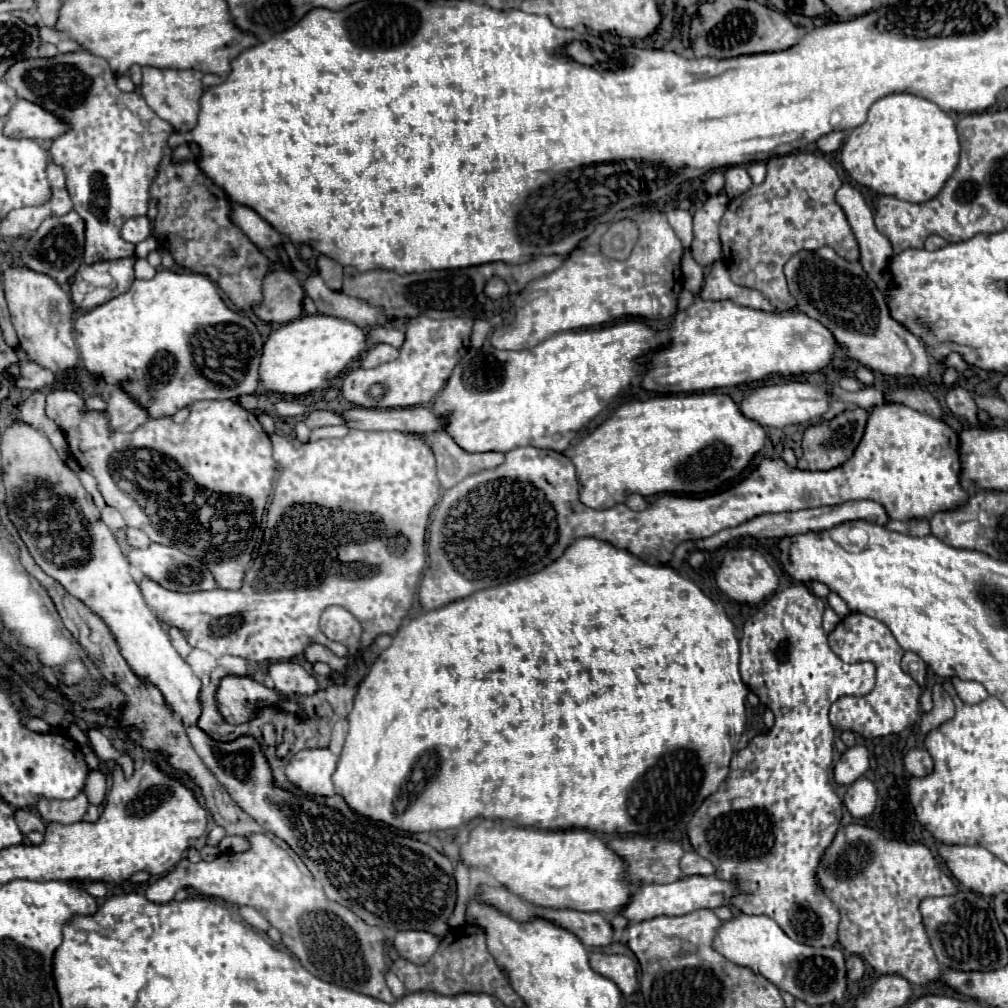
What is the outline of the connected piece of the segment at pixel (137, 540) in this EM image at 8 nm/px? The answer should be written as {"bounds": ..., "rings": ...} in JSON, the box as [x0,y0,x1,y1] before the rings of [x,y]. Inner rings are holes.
{"bounds":[126,528,150,548],"rings":[[[126,528],[126,540],[132,548],[148,548],[150,546],[150,538],[136,528]]]}

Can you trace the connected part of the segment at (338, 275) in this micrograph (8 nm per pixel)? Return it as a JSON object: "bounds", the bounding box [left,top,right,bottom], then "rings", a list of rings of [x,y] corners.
{"bounds":[316,254,342,290],"rings":[[[320,254],[316,260],[316,266],[318,266],[318,274],[322,276],[328,288],[334,288],[334,290],[342,288],[342,266],[336,260]]]}

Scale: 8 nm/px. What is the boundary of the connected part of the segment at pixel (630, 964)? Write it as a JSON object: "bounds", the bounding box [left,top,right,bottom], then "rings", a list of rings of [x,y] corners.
{"bounds":[590,952,638,996],"rings":[[[594,952],[594,954],[590,954],[590,966],[598,974],[616,982],[616,986],[620,988],[620,992],[624,996],[630,996],[636,990],[638,976],[636,976],[636,964],[632,958],[622,956],[622,954]]]}

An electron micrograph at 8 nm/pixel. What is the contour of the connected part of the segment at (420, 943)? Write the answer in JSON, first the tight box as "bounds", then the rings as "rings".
{"bounds":[394,930,440,964],"rings":[[[416,930],[398,932],[394,938],[394,948],[398,950],[398,954],[412,964],[426,964],[436,952],[438,944],[440,940],[434,934]]]}

